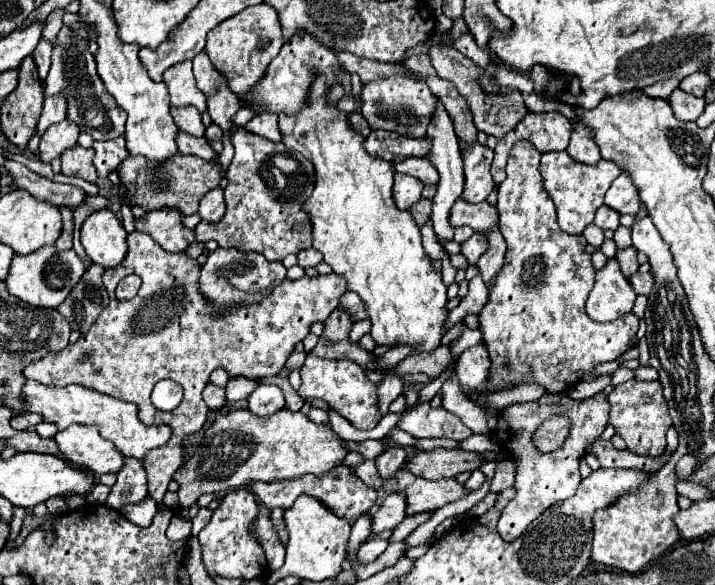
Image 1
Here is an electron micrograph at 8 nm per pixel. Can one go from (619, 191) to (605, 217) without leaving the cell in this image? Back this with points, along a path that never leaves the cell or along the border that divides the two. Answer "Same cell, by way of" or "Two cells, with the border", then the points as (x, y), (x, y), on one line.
Two cells, with the border (603, 205), (609, 206), (610, 208), (612, 208), (612, 210), (616, 210), (616, 212), (618, 212), (618, 214), (621, 215)

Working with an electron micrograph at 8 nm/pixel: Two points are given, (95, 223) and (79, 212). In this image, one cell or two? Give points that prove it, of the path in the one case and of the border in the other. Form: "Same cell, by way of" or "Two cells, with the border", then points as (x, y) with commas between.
Two cells, with the border (93, 263), (86, 254), (80, 240), (81, 225), (84, 223), (85, 217), (90, 216), (96, 210), (107, 208)

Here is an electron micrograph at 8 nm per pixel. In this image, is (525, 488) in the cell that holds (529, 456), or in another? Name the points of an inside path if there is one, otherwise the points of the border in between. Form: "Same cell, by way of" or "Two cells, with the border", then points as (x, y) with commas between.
Same cell, by way of (526, 472)

